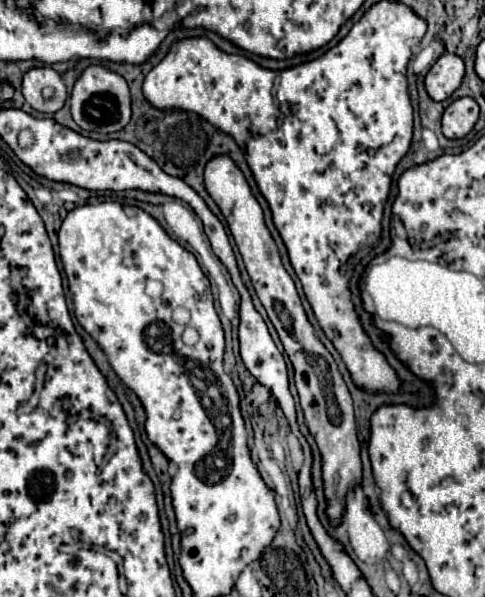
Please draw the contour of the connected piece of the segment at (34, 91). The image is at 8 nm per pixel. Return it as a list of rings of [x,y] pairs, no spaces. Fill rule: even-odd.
[[[40,67],[40,69],[28,71],[22,81],[22,93],[24,93],[26,101],[30,103],[30,107],[40,113],[56,113],[58,109],[62,109],[62,105],[68,97],[60,75],[50,67]],[[46,87],[54,89],[54,95],[50,99],[44,99],[44,95],[42,95],[42,91]]]

